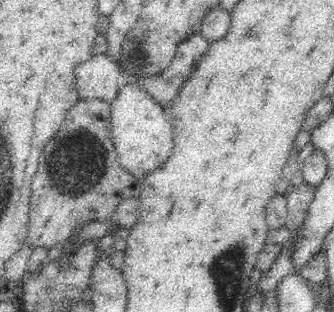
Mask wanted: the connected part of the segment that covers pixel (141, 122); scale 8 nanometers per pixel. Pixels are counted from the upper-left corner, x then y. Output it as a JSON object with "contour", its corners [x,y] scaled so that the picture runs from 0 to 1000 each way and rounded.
{"contour":[[[407,263],[362,269],[353,304],[326,337],[353,516],[392,561],[428,571],[512,500],[512,474],[521,468],[515,397],[500,385],[482,330],[470,330]]]}

